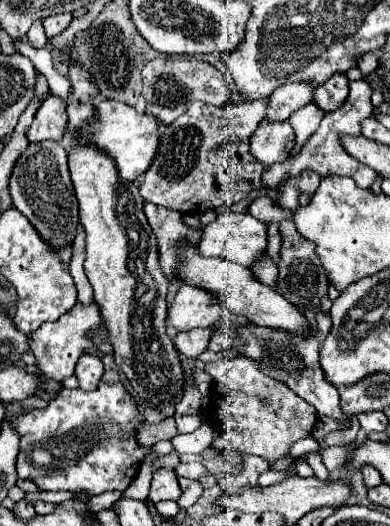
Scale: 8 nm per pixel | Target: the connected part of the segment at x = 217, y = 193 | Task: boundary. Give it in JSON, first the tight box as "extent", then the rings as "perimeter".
{"extent":[134,97,268,213],"perimeter":[[[268,97],[258,101],[226,103],[222,107],[194,101],[182,117],[178,117],[174,123],[164,125],[160,129],[162,141],[160,141],[158,157],[154,159],[150,169],[142,175],[142,179],[134,181],[134,185],[138,185],[140,189],[142,199],[182,213],[200,213],[208,209],[218,209],[224,203],[226,205],[238,203],[246,199],[250,191],[264,189],[266,185],[262,183],[262,175],[264,171],[268,171],[268,165],[254,161],[250,153],[250,137],[254,135],[254,129],[258,129],[258,125],[266,119],[266,109],[268,109]]]}

